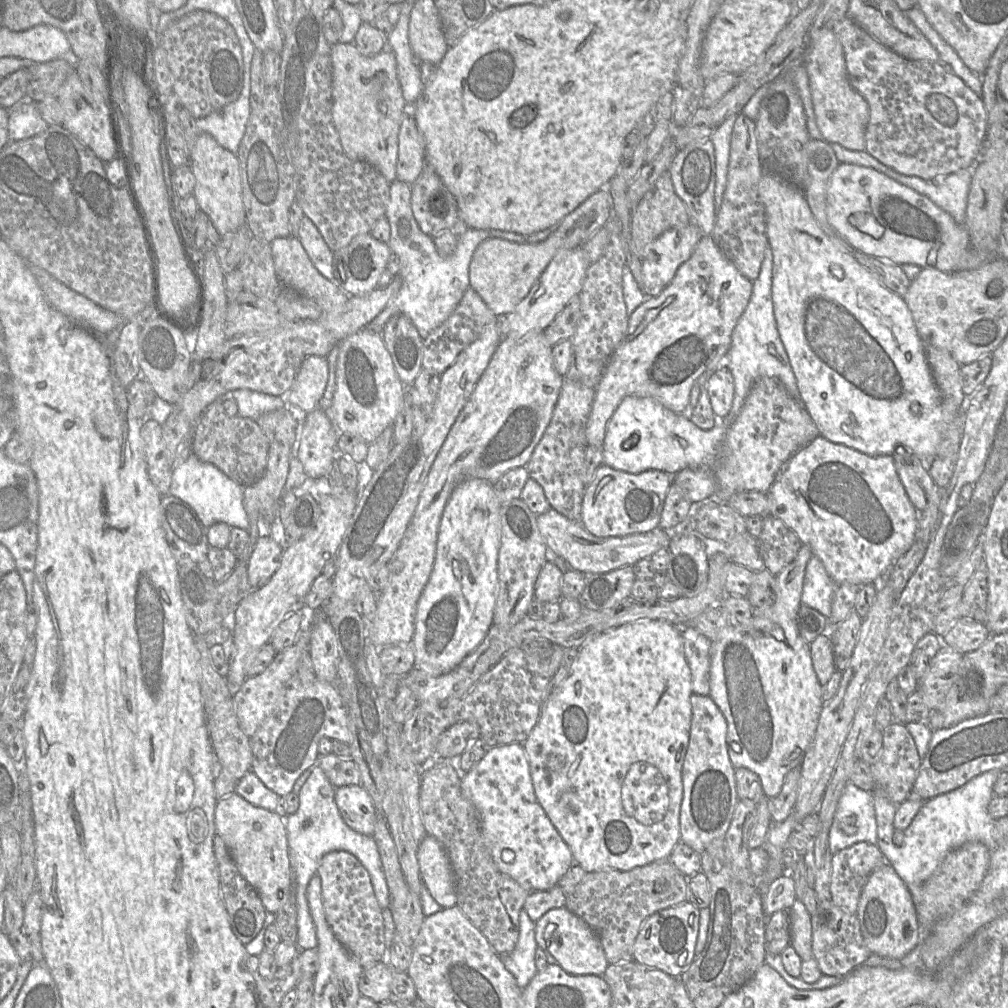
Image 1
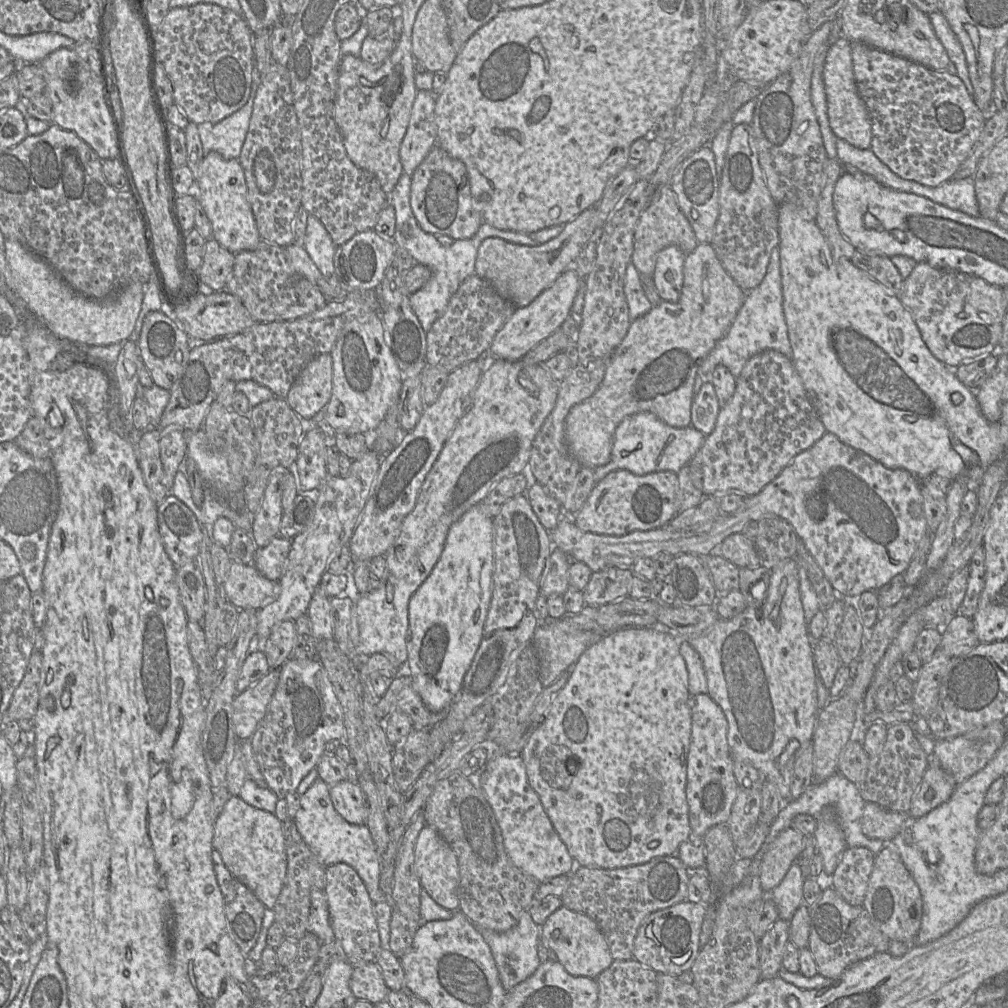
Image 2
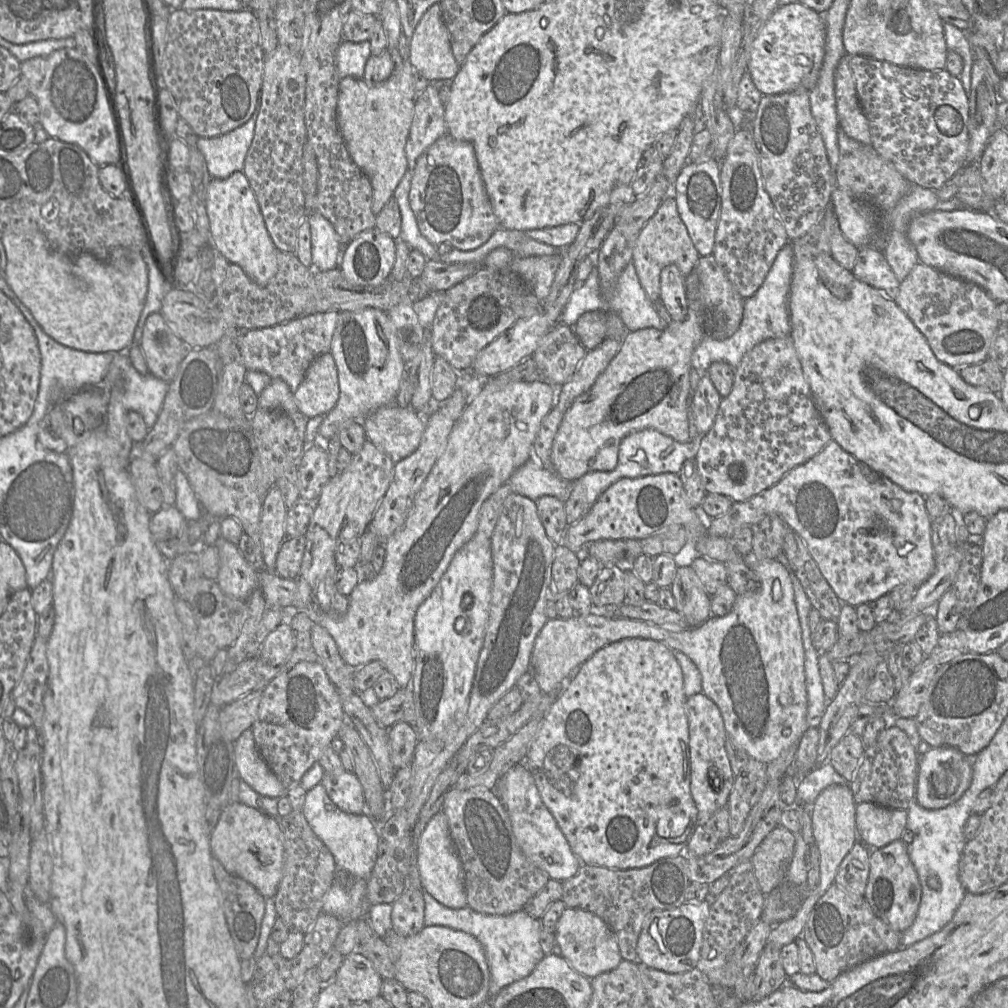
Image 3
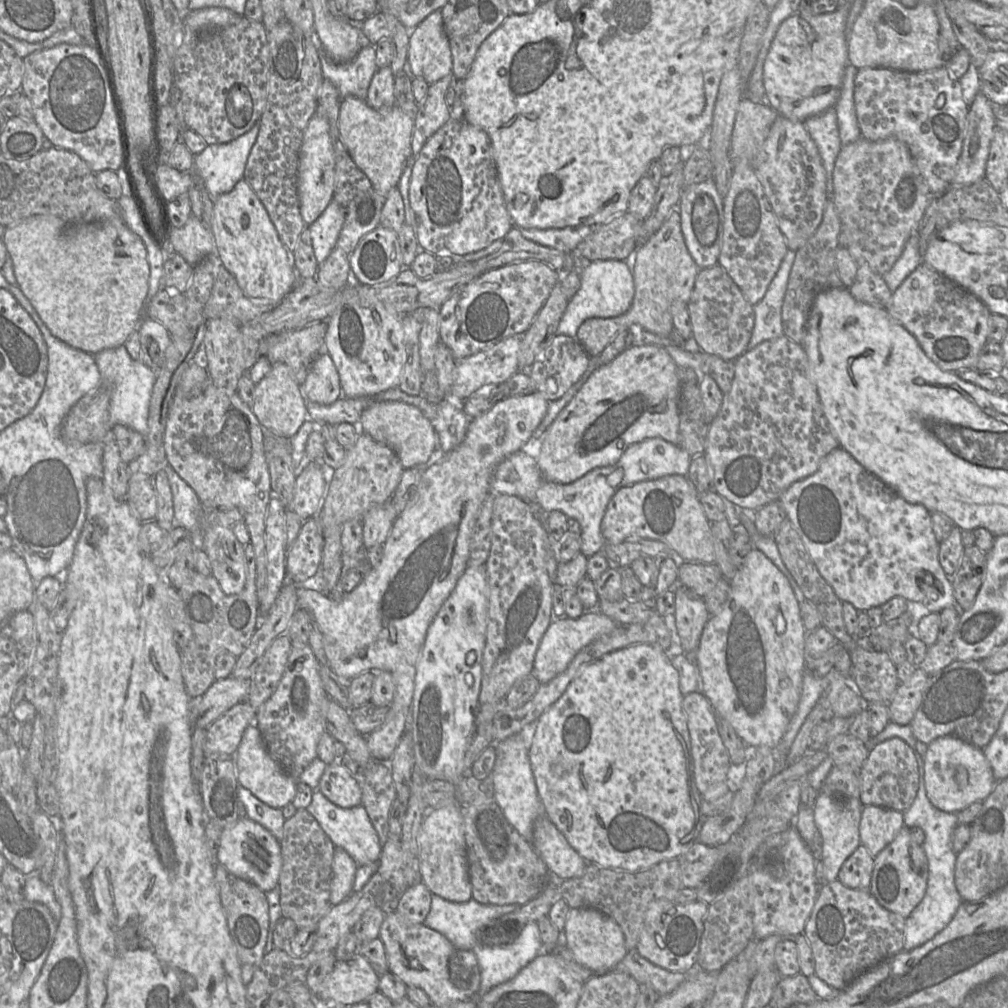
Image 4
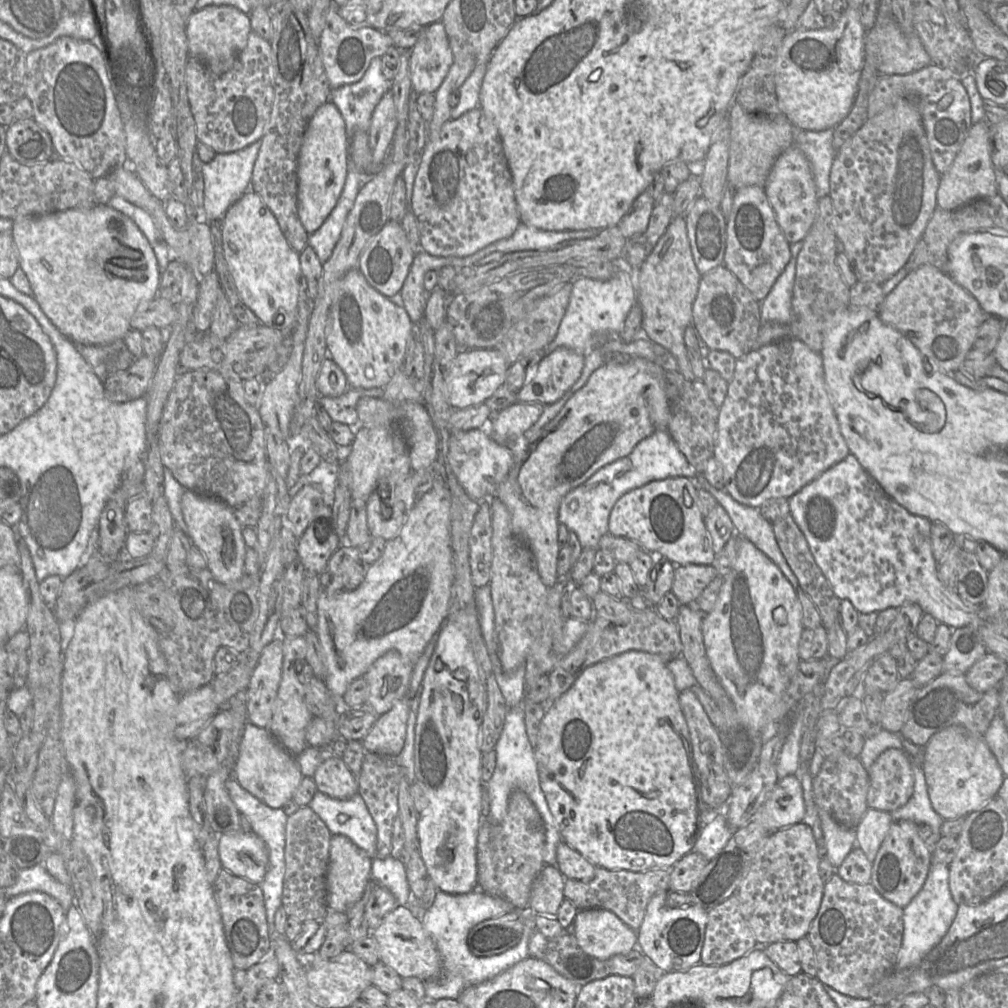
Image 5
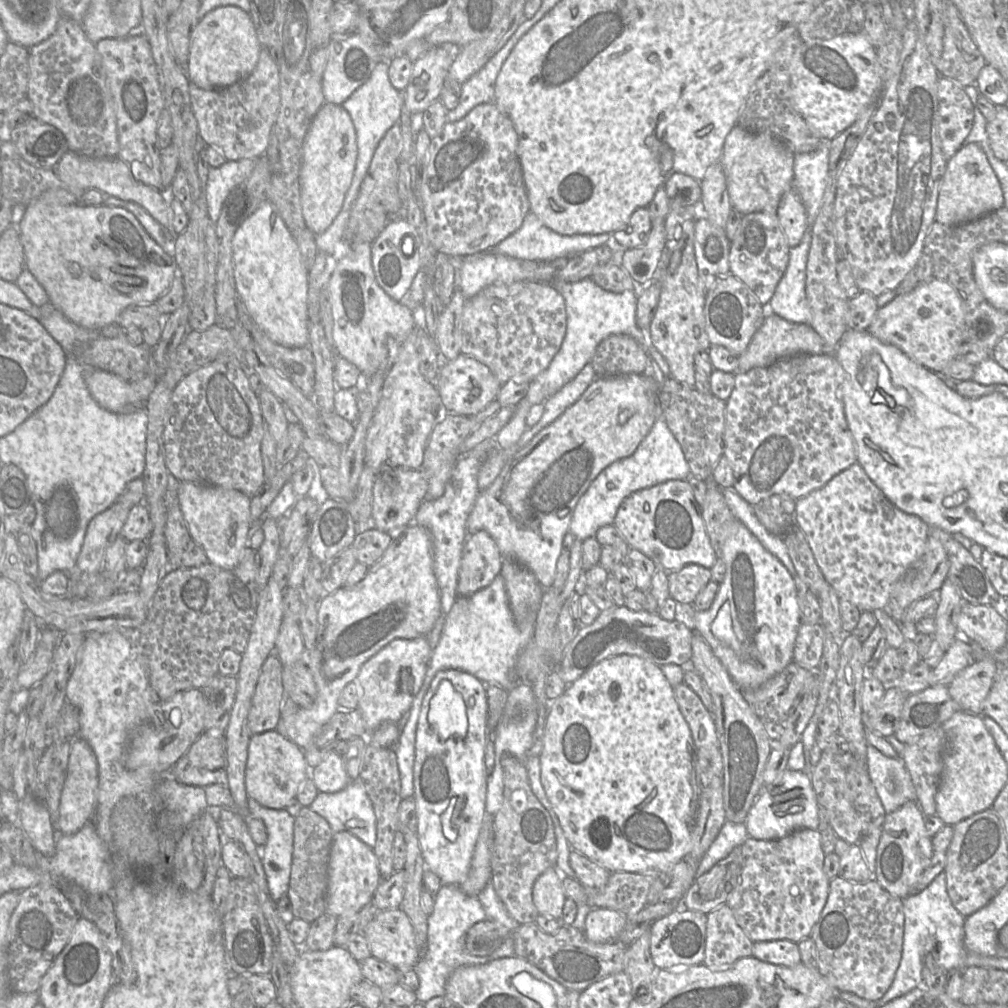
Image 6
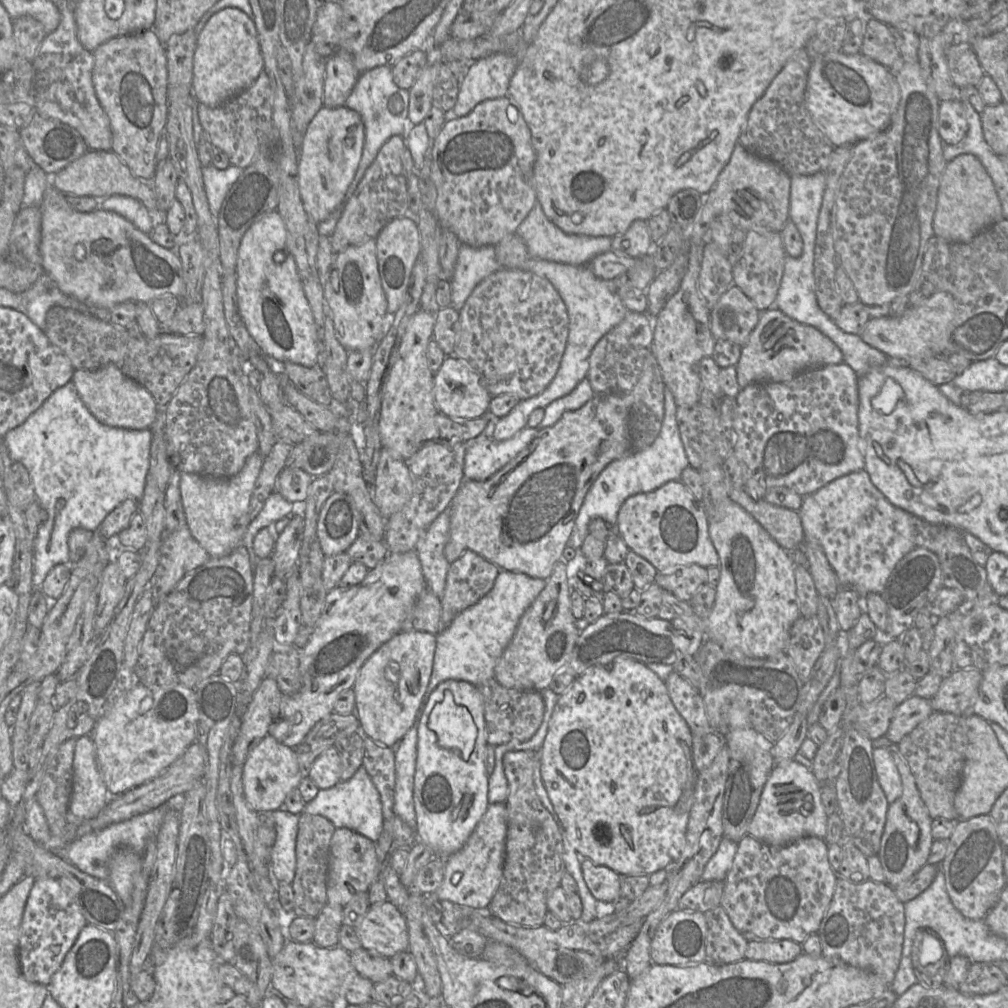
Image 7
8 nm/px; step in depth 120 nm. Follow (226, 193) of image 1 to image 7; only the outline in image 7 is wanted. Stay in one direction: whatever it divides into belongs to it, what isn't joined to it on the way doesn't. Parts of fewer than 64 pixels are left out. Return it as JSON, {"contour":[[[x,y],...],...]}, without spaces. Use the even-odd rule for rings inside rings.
{"contour":[[[277,210],[265,213],[242,237],[236,264],[236,294],[245,326],[265,357],[305,367],[320,363],[319,335],[297,266],[286,244],[286,227]]]}

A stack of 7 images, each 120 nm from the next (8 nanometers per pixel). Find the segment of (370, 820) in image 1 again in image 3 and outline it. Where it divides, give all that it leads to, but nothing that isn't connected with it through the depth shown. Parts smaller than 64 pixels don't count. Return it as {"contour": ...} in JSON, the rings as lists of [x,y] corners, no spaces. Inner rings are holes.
{"contour":[[[325,772],[321,783],[329,798],[341,811],[367,814],[362,786],[353,772]]]}

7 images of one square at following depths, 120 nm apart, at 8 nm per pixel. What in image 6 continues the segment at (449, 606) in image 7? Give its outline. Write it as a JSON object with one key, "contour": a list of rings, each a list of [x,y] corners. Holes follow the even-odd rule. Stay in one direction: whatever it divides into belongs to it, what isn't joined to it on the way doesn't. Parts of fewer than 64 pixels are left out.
{"contour":[[[480,530],[469,535],[461,555],[457,595],[469,597],[487,587],[500,574],[502,555],[490,534]]]}

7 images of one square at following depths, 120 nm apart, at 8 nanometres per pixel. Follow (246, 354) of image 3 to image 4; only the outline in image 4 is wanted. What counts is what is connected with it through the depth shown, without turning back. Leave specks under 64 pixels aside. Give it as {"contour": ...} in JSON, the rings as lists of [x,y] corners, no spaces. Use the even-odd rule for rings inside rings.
{"contour":[[[319,322],[270,335],[260,342],[259,355],[267,357],[272,365],[286,364],[295,382],[301,386],[313,361],[323,350],[327,326],[327,322]]]}

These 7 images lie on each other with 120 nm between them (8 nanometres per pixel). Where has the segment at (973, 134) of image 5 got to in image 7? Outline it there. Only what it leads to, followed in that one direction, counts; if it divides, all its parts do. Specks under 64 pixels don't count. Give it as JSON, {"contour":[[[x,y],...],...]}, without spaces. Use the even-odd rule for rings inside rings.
{"contour":[[[961,154],[949,161],[938,189],[934,235],[948,242],[965,243],[1003,218],[994,184],[979,159],[973,154]]]}

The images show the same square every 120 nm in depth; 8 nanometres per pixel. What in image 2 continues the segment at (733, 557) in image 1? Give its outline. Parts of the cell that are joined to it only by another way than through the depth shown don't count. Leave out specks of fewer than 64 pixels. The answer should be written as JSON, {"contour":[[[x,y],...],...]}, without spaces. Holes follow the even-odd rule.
{"contour":[[[742,532],[729,535],[720,543],[721,557],[737,567],[756,568],[761,565],[754,541]]]}

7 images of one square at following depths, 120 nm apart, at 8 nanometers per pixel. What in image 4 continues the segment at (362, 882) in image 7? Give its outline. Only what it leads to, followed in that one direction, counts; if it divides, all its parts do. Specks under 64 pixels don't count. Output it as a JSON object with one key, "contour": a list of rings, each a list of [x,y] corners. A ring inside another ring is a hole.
{"contour":[[[335,847],[330,882],[330,901],[332,905],[340,904],[353,892],[353,883],[358,864],[341,847]]]}

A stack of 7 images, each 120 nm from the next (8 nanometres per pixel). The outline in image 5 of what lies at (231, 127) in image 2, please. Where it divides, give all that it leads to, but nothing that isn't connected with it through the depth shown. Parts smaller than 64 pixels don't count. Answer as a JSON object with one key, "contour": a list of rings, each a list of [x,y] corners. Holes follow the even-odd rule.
{"contour":[[[258,140],[244,149],[231,153],[218,153],[212,161],[204,163],[202,173],[204,177],[204,217],[209,223],[223,219],[228,208],[250,189],[253,167],[261,147]]]}

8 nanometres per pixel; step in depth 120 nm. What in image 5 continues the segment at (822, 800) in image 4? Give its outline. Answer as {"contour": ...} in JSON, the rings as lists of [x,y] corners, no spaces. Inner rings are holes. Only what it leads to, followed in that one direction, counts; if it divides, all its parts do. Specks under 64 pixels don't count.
{"contour":[[[821,808],[818,809],[818,816],[827,848],[826,857],[832,866],[838,869],[848,854],[857,846],[856,831],[840,825]]]}

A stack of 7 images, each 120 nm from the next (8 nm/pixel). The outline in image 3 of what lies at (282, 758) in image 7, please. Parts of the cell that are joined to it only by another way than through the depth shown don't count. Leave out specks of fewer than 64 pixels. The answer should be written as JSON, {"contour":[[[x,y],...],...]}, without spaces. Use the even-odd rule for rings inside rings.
{"contour":[[[251,728],[234,742],[234,757],[238,777],[257,793],[277,799],[286,795],[283,784],[260,755]]]}

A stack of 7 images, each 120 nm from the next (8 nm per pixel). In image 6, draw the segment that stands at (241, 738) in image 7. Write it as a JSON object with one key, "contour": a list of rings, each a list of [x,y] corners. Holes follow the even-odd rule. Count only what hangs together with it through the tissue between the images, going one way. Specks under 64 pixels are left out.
{"contour":[[[275,653],[265,660],[248,713],[251,735],[276,730],[281,718],[281,705],[286,697],[282,682],[283,665]]]}

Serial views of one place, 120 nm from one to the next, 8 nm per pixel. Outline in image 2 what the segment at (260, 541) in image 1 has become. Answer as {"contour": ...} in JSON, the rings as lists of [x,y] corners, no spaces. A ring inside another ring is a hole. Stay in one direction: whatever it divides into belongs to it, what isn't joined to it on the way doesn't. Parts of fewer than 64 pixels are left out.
{"contour":[[[279,536],[268,545],[257,548],[252,565],[267,579],[278,581],[284,573],[291,541]]]}

